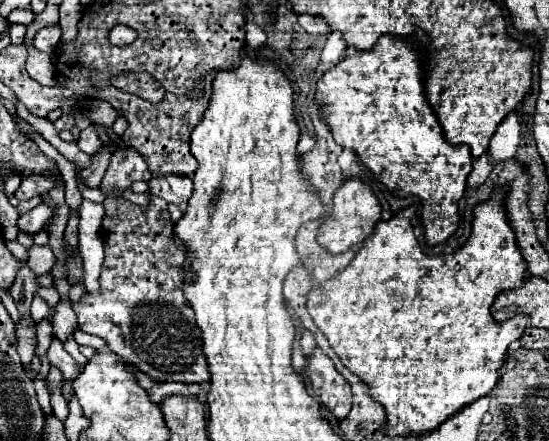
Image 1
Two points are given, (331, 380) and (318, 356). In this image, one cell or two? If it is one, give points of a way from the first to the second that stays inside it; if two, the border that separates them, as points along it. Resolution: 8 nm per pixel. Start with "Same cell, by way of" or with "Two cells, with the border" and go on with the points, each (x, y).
Same cell, by way of (324, 368)

